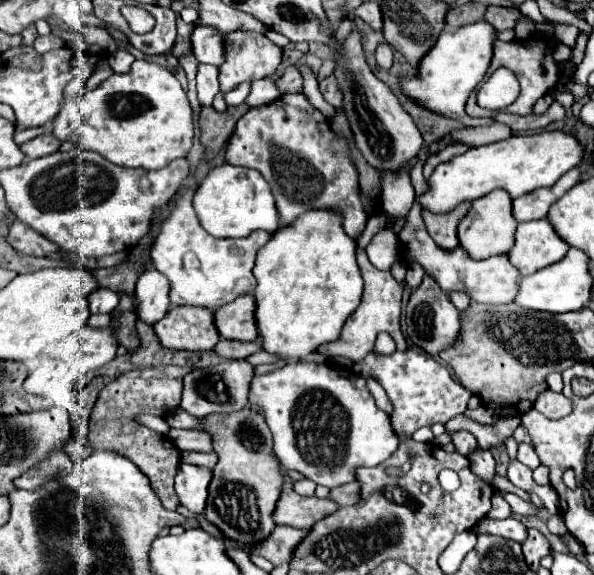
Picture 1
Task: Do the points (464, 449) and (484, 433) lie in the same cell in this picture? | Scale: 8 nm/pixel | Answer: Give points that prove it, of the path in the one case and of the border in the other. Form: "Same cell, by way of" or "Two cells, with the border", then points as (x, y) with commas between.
Two cells, with the border (451, 433), (462, 430), (470, 431), (477, 438), (478, 448)

